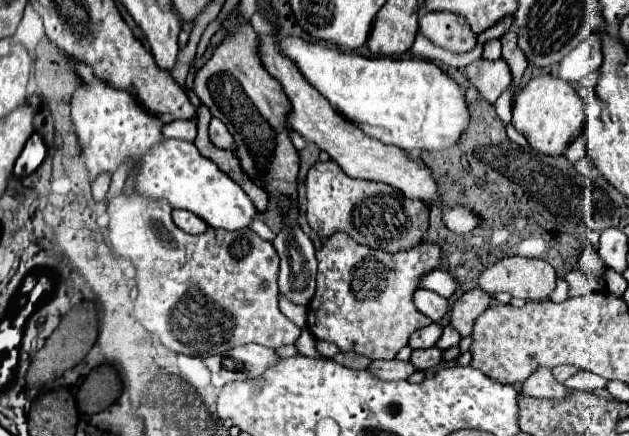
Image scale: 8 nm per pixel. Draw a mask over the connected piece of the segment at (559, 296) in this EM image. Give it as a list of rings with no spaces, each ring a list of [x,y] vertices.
[[[558,279],[558,285],[556,285],[556,289],[552,291],[550,299],[552,299],[554,303],[560,303],[560,301],[566,301],[566,299],[568,299],[568,283],[566,283],[564,279]]]

